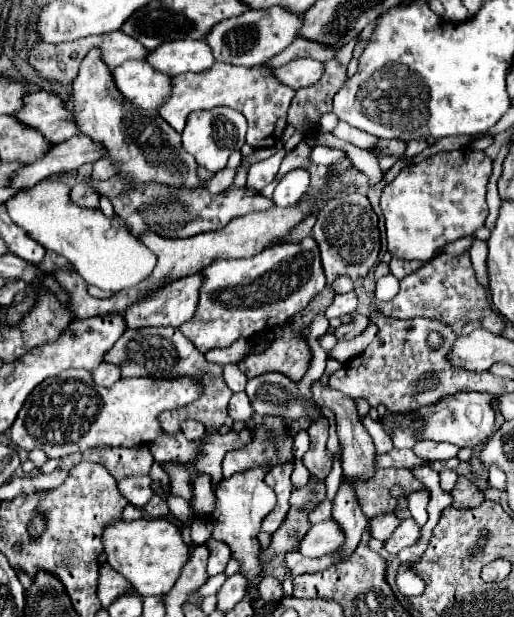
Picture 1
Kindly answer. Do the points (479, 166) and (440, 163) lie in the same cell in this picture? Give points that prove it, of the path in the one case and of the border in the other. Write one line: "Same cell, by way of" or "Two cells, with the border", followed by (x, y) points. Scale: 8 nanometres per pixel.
Same cell, by way of (459, 170)

